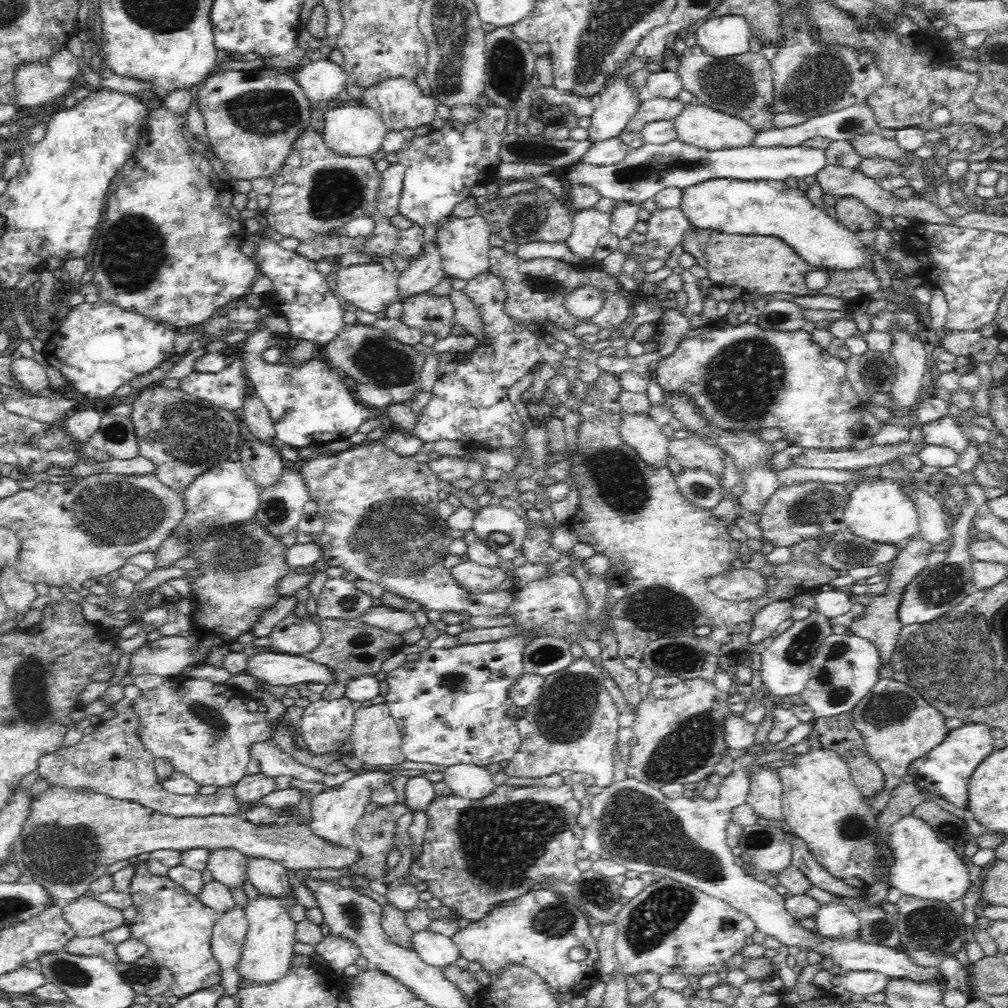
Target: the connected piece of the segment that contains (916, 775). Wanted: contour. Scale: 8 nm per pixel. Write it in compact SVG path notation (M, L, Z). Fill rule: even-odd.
M967 723L960 729L950 731L938 748L928 752L923 759L916 760L909 768L909 774L913 775L914 783L924 791L945 798L956 808L964 808L968 811L970 779L980 764L994 752L994 737L991 730L984 726L984 723Z

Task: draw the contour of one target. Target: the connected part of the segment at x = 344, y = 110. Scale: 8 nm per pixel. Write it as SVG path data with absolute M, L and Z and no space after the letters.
M335 102L335 105L325 113L326 130L323 136L327 146L336 155L352 158L370 158L372 154L382 151L382 144L389 131L381 115L374 109L346 106L345 103Z

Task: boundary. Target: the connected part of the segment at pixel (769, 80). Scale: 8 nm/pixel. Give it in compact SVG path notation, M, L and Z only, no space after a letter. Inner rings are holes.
M695 46L682 50L679 61L676 71L683 80L684 89L693 94L695 103L748 121L748 124L759 131L773 128L770 122L772 114L765 110L774 94L773 72L771 64L761 52L748 51L717 59L704 55L704 51Z

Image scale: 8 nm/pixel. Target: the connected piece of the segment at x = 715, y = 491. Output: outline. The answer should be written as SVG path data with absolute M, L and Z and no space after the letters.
M683 469L675 479L686 500L701 509L712 510L726 497L720 478L706 470Z

